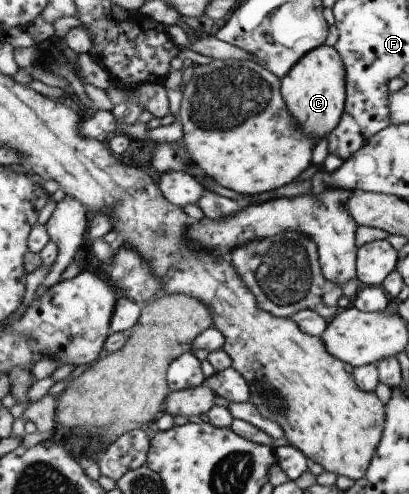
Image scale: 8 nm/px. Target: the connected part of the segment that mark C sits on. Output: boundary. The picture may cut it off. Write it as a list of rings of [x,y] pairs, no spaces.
[[[322,44],[309,51],[282,79],[287,107],[299,115],[298,125],[306,134],[321,139],[339,124],[346,103],[346,70],[334,47]]]

